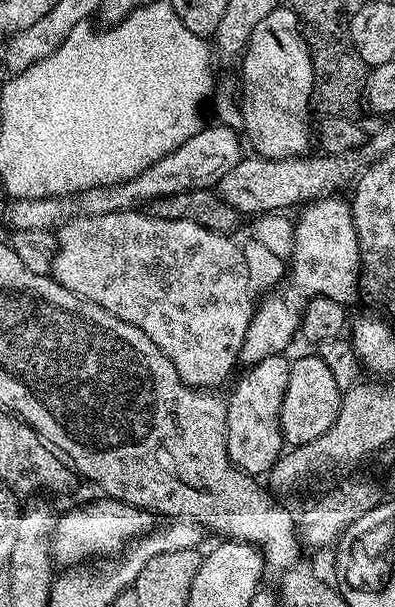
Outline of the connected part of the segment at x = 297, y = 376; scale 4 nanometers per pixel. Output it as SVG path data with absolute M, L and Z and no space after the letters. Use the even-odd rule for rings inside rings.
M316 353L305 354L297 359L294 357L289 363L287 392L283 392L281 409L281 437L284 445L292 448L319 440L323 432L333 427L335 416L339 416L342 393L339 384L335 384L335 376L331 376L331 368L327 368L327 364L323 364Z

